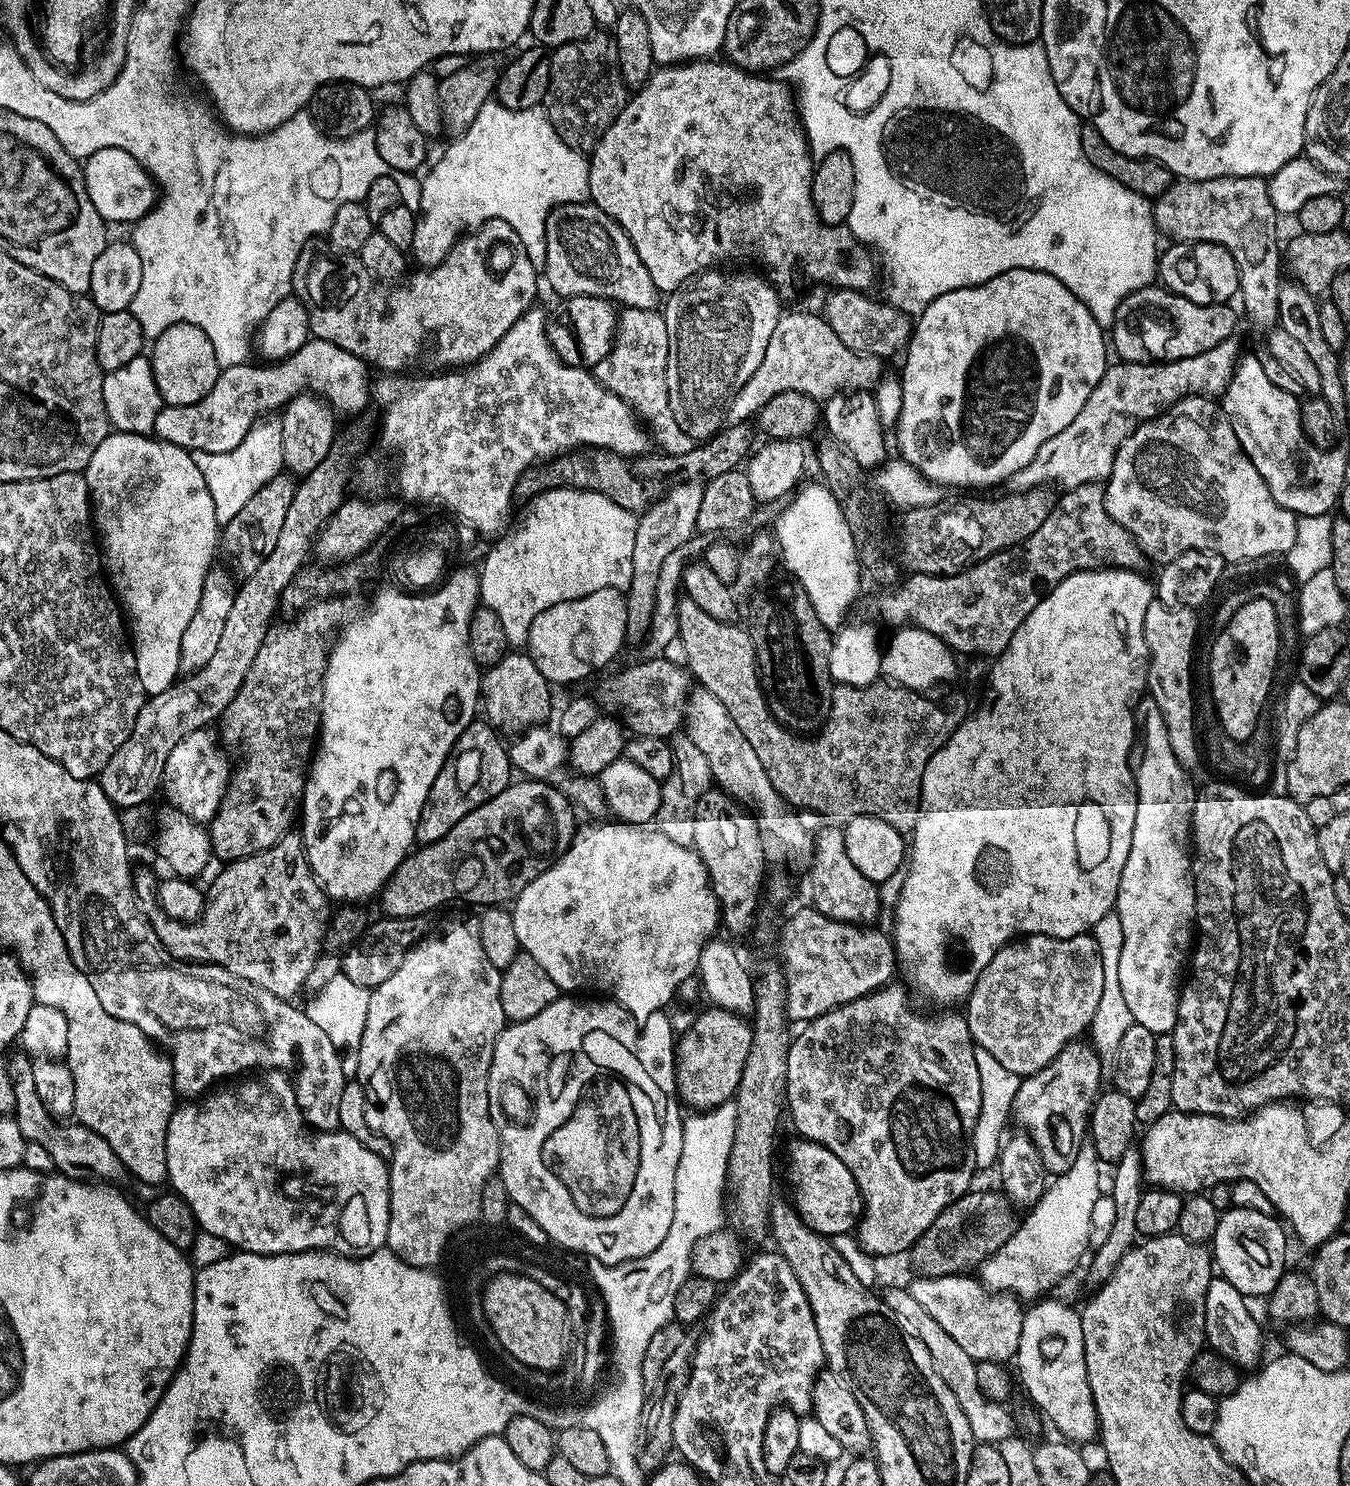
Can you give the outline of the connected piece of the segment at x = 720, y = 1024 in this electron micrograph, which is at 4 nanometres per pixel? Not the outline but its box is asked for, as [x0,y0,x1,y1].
[674,1006,752,1110]

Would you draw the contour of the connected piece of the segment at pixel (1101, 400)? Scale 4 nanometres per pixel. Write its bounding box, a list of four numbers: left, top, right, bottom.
[1010,338,1242,492]

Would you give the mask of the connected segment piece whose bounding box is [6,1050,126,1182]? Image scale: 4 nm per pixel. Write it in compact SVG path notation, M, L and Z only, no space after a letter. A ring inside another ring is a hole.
M23 1050L13 1051L12 1054L12 1057L7 1057L6 1063L8 1073L10 1074L10 1082L14 1086L14 1119L18 1130L22 1130L25 1141L33 1140L34 1142L38 1142L38 1146L44 1147L46 1154L50 1154L53 1165L61 1173L84 1174L80 1172L89 1172L92 1175L89 1177L99 1178L104 1182L120 1182L116 1180L120 1180L123 1176L126 1176L126 1169L124 1163L118 1158L118 1154L114 1154L114 1150L110 1150L110 1142L106 1142L106 1138L94 1134L89 1128L84 1127L79 1122L61 1122L57 1117L49 1114L46 1106L42 1106L42 1101L38 1098L38 1090L34 1087L34 1070L32 1069L32 1060L29 1054Z

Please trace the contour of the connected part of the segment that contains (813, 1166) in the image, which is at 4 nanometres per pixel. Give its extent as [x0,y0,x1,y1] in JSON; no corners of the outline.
[788,1139,864,1238]

